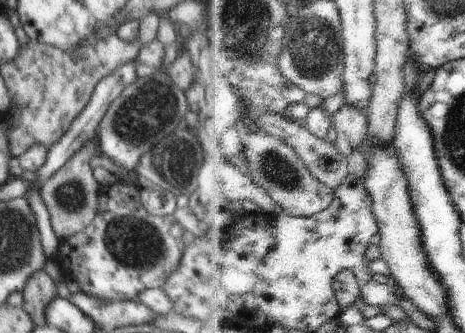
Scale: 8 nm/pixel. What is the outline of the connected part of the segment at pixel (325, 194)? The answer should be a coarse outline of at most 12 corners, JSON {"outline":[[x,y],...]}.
{"outline":[[252,133],[246,170],[285,214],[311,217],[335,190],[297,150]]}

